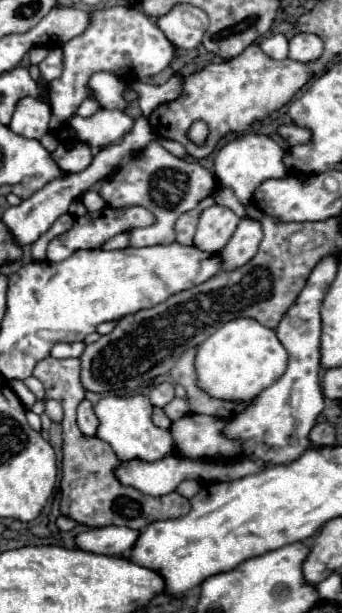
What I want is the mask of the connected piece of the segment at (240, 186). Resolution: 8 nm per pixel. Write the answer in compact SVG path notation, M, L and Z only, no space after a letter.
M242 135L236 141L230 141L224 145L216 157L214 157L214 169L216 179L222 187L228 187L234 191L234 195L240 199L242 205L250 203L250 195L254 195L254 187L266 179L278 179L286 177L286 167L282 163L284 149L268 135Z

